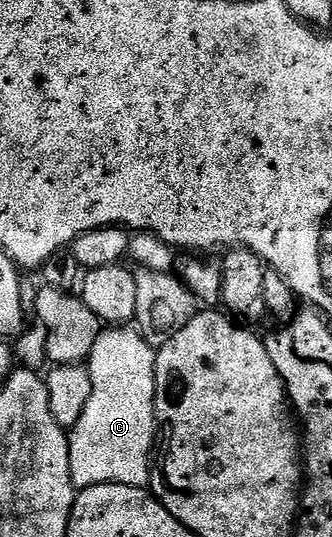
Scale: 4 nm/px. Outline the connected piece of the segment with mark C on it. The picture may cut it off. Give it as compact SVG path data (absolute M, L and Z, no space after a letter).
M106 327L96 339L96 347L88 358L92 399L88 399L84 415L80 415L68 433L70 474L75 490L93 485L151 484L150 452L156 449L155 356L155 346L134 327Z

